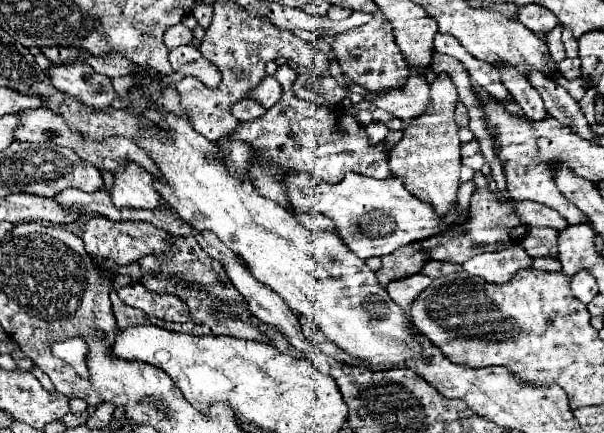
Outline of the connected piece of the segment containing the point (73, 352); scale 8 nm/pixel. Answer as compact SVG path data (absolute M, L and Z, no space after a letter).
M72 337L64 341L54 341L52 343L52 355L66 361L80 377L88 379L88 345L82 337Z

